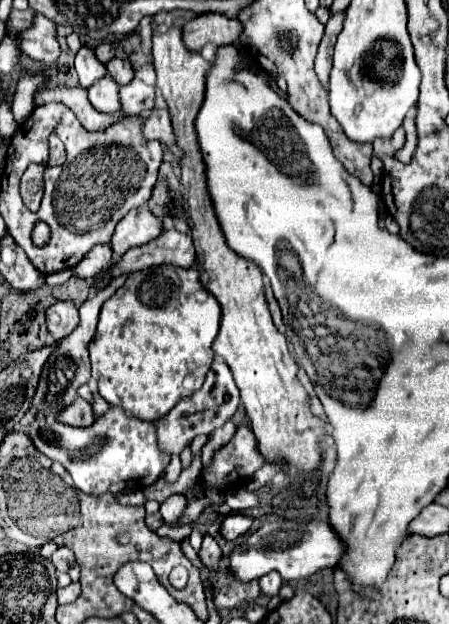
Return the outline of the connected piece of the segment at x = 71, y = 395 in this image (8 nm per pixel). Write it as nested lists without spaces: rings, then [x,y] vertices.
[[[122,274],[118,278],[112,280],[107,287],[100,293],[94,293],[86,299],[86,303],[80,307],[80,325],[76,327],[76,331],[70,337],[64,337],[62,343],[58,343],[54,355],[50,355],[50,359],[46,361],[46,367],[42,369],[40,375],[40,383],[32,401],[32,409],[36,413],[36,417],[48,417],[54,419],[58,417],[58,413],[62,409],[66,409],[68,405],[72,405],[78,397],[78,387],[90,381],[90,359],[88,359],[88,345],[96,333],[96,325],[98,325],[98,313],[100,307],[104,305],[104,301],[114,295],[114,293],[124,285],[128,274]]]

